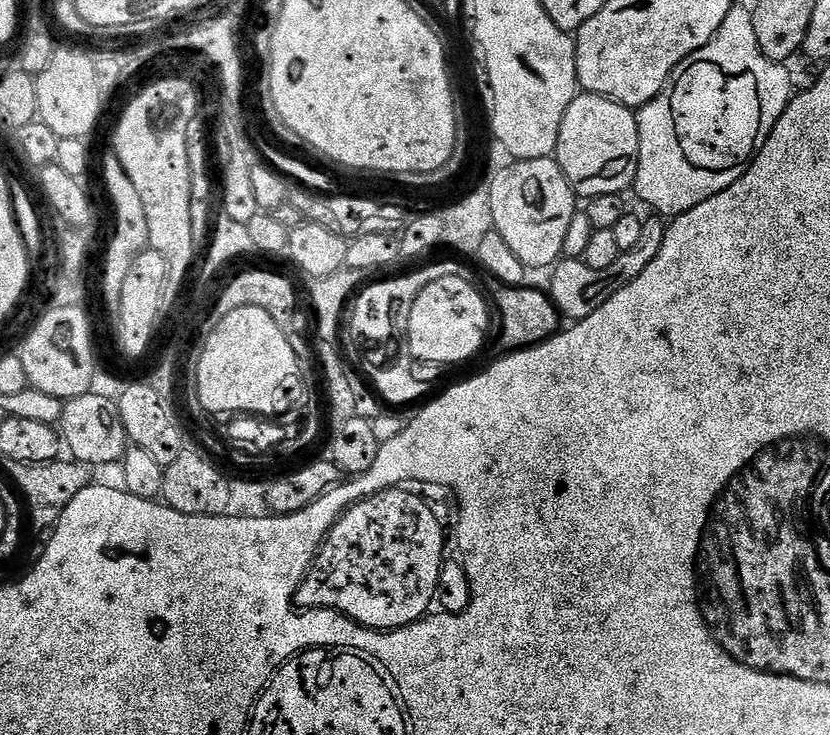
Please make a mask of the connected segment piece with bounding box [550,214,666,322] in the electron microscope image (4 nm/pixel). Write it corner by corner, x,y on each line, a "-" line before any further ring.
652,214
649,217
644,220
642,235
639,236
636,245
630,246
630,250
621,252
618,262
614,262
614,266
608,267
607,270
590,270
590,266
586,266
583,259
569,260
567,258
561,259
551,269
552,303
555,304
565,321
579,322
590,318
594,310
606,306
606,302
610,302
610,298
614,298
618,290
634,282
634,278
638,278
638,274
642,274
642,270
646,270
646,266
650,266
650,262
658,258
658,250
662,250
666,224
659,215

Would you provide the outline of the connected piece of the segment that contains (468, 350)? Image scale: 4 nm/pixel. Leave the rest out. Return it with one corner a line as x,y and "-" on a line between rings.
443,276
437,280
432,279
430,286
426,286
421,292
416,293
416,299
412,301
412,309
410,310
410,318
408,319
408,349
412,352
413,361
424,364
460,364
463,360
468,360
480,347
484,344
484,335
488,332
488,312
490,316
490,304
486,299
485,293
480,292
471,284
471,279
462,276

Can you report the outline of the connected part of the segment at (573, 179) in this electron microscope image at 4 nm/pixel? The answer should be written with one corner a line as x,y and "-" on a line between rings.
580,94
572,101
566,118
562,118
554,159
577,197
624,194
635,185
640,153
636,117
633,109
615,104
604,96

